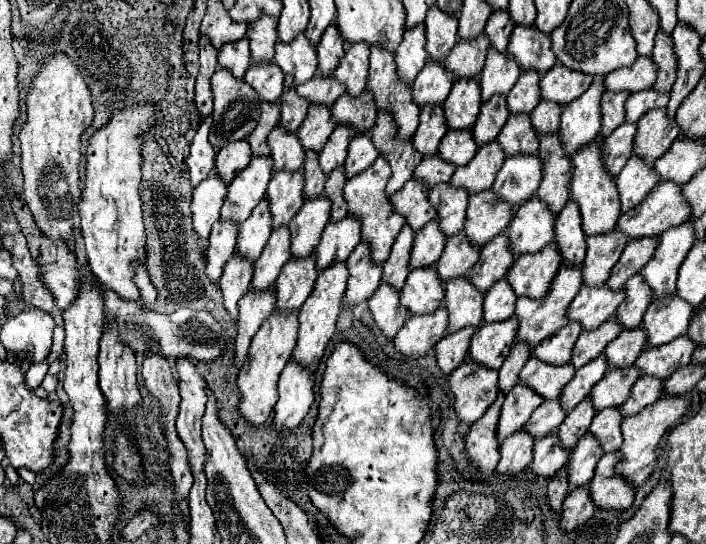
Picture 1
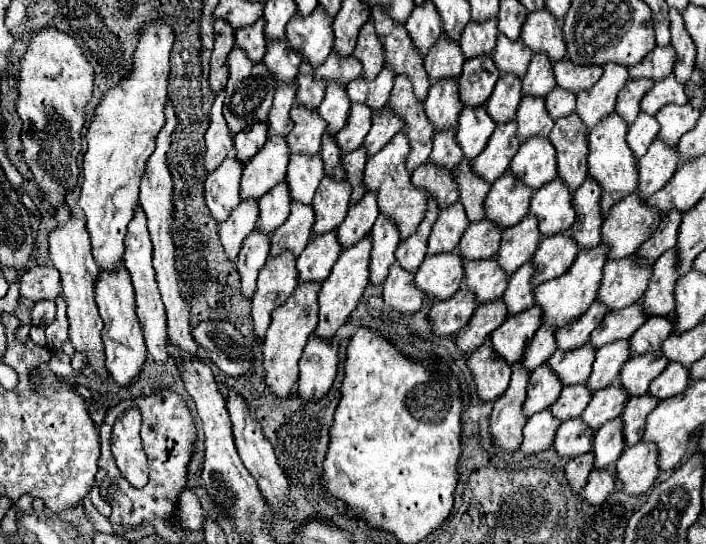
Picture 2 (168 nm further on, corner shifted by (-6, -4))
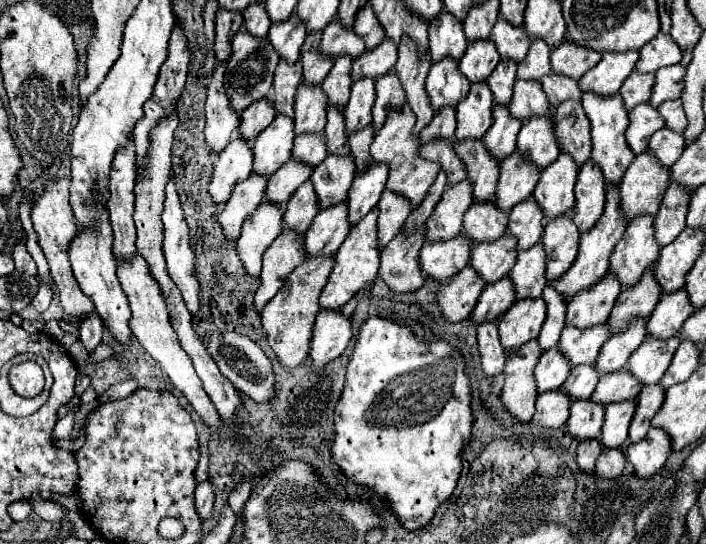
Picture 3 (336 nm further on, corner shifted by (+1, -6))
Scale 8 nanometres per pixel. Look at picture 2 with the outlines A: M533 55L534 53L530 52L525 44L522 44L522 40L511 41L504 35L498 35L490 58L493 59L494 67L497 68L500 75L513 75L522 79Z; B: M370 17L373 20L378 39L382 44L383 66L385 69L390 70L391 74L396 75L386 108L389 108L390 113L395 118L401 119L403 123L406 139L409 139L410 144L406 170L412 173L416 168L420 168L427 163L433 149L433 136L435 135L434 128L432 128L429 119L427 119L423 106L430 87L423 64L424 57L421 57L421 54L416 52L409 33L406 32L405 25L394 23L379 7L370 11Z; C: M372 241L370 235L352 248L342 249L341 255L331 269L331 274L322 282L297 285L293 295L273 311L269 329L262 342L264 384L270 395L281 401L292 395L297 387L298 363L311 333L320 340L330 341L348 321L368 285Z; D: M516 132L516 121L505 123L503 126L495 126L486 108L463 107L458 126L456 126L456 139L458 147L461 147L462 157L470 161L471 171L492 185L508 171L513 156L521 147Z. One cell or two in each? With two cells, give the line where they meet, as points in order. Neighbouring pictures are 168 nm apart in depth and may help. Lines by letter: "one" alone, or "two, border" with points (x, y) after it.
A: one
B: two, border (396, 77), (403, 74), (412, 88), (414, 97), (422, 103)
C: two, border (321, 285), (316, 298), (318, 307), (317, 322), (312, 332)
D: two, border (495, 126), (486, 145), (470, 161)

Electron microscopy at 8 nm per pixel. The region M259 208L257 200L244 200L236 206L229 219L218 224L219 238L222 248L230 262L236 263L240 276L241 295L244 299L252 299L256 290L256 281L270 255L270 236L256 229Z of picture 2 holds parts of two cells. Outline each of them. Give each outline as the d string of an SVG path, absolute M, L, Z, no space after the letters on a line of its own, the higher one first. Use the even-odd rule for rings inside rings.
M244 200L231 211L229 219L218 224L220 242L230 262L236 263L243 241L256 229L258 217L258 201Z
M253 229L243 241L236 266L240 276L241 295L244 299L252 299L256 290L256 281L270 255L270 236Z

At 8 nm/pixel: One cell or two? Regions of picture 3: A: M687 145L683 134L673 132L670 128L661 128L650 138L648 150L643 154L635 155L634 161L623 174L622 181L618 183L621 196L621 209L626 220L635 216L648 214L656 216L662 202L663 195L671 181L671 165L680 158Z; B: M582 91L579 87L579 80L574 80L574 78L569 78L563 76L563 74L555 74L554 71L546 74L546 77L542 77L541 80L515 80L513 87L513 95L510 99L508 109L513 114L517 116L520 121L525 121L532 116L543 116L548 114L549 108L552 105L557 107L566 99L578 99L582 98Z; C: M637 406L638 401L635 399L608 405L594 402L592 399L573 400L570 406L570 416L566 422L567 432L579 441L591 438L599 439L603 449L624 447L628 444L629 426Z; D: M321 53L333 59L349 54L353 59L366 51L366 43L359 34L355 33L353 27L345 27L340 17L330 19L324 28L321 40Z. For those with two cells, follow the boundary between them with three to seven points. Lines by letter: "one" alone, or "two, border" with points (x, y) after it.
A: two, border (648, 150), (664, 165), (670, 167)
B: two, border (539, 81), (545, 93), (550, 105)
C: two, border (605, 405), (603, 422), (599, 439)
D: one

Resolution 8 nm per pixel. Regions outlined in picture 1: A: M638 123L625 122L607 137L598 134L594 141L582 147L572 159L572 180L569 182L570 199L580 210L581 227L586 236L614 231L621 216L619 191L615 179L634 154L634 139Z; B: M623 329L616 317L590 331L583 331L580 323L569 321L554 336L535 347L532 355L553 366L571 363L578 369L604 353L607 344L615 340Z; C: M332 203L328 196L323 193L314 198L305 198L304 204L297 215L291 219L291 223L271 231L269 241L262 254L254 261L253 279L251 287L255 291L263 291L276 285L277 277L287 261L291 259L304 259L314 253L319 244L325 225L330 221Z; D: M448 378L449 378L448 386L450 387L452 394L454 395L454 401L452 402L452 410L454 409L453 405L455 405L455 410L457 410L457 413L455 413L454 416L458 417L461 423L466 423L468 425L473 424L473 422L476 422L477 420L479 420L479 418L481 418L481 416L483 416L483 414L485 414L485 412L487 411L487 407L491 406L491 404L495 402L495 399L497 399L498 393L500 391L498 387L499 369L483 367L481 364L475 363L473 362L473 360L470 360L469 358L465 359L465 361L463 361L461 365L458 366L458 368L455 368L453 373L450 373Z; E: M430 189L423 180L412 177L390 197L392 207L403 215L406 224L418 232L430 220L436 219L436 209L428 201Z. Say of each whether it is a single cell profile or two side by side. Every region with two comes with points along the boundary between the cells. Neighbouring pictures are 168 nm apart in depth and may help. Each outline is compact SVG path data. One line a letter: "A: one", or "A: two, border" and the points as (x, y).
A: two, border (605, 137), (603, 143), (604, 165), (615, 177)
B: two, border (582, 330), (572, 347), (570, 362)
C: two, border (288, 224), (290, 254), (292, 258)
D: one
E: one

